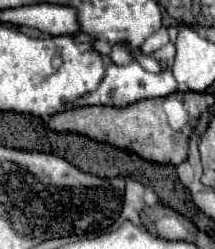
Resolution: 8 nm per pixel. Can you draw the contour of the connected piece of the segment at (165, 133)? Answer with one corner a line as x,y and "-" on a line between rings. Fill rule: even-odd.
144,99
142,103
134,103
128,107
80,107
64,113
56,113
50,117
48,127
58,133
80,133
94,141
104,141
108,145
134,151
146,161
178,165
186,159
188,143
182,133
170,129
166,121
166,113
162,109
162,99

